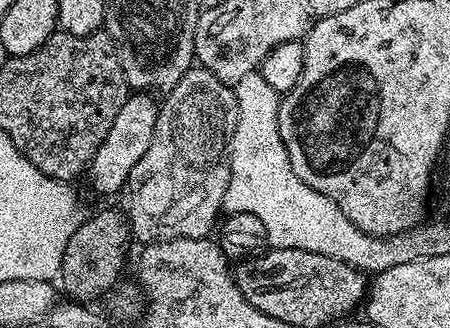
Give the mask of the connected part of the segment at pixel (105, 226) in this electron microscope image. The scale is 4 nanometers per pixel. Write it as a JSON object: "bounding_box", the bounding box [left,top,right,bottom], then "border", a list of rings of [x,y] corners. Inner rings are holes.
{"bounding_box":[59,211,131,305],"border":[[[101,211],[98,215],[82,218],[80,225],[71,233],[67,249],[63,249],[59,287],[70,300],[86,305],[100,295],[108,296],[114,290],[117,277],[125,265],[125,246],[131,243],[129,220],[117,211]]]}

